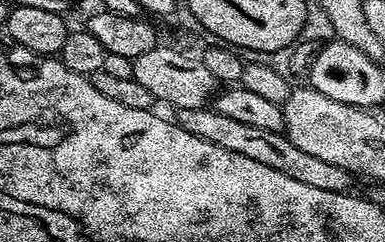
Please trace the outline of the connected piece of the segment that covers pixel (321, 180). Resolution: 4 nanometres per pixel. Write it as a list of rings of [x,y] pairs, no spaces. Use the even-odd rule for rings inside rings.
[[[180,108],[174,113],[173,119],[189,134],[197,134],[197,138],[205,138],[205,142],[213,142],[225,150],[233,150],[233,154],[245,154],[245,158],[253,158],[253,162],[262,162],[265,166],[273,166],[273,170],[281,170],[281,174],[289,174],[289,178],[297,182],[305,182],[305,186],[317,186],[317,190],[350,193],[353,173],[341,170],[341,166],[333,166],[324,162],[306,150],[301,150],[289,142],[283,132],[261,130],[258,126],[249,126],[245,122],[236,122],[214,108]]]

